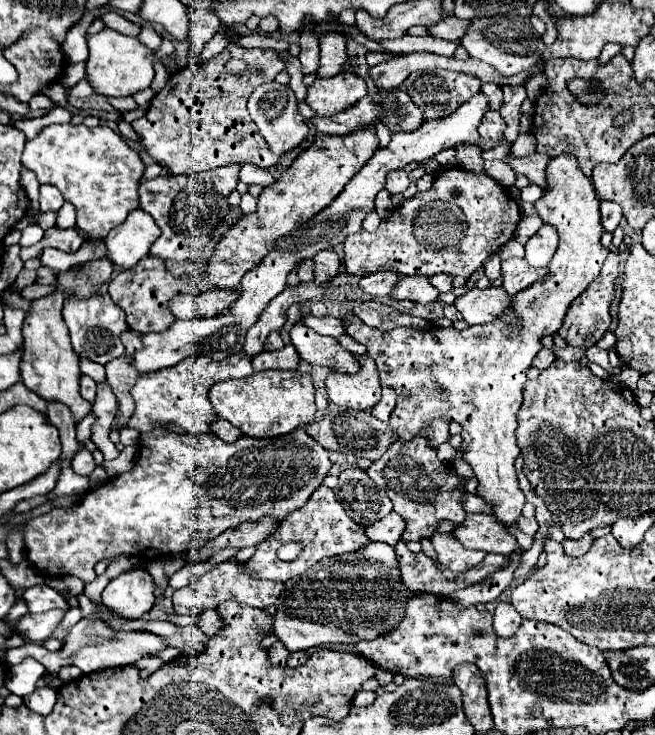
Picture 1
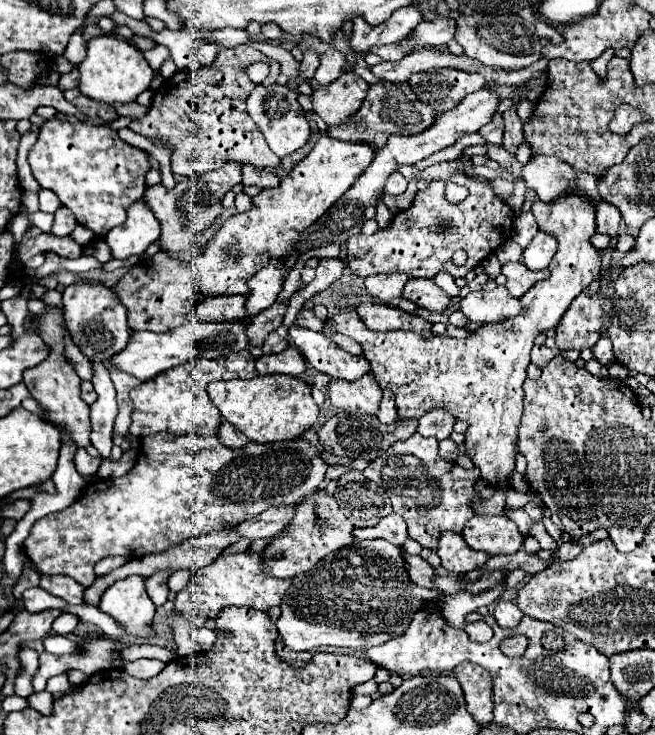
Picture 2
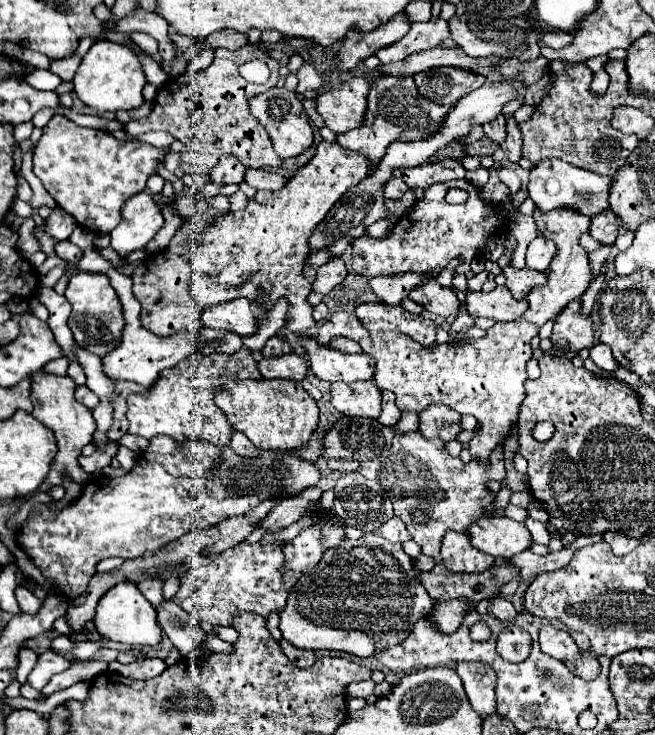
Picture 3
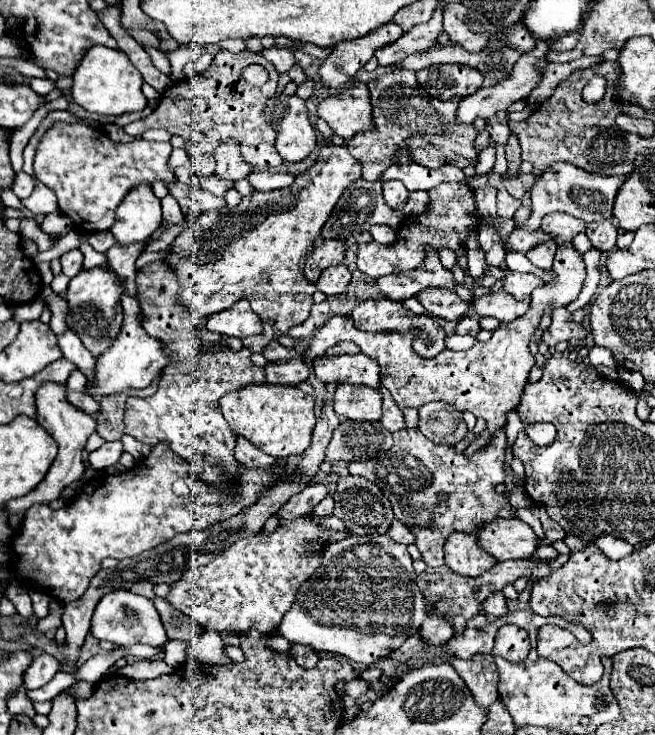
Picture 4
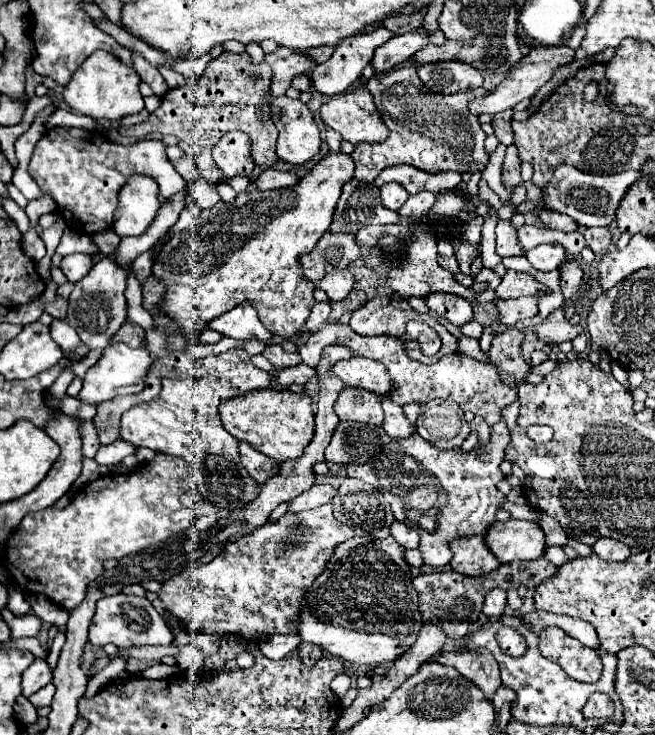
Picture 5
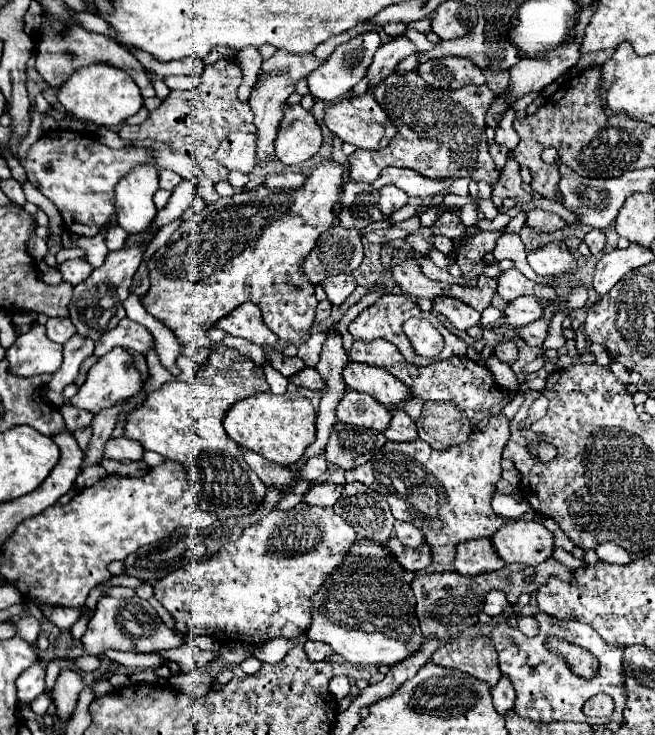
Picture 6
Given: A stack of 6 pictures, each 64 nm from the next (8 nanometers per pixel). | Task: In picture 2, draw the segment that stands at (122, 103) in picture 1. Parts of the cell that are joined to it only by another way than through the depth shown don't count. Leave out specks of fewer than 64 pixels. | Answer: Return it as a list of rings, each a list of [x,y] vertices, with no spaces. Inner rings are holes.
[[[130,102],[130,104],[114,104],[114,108],[116,108],[116,112],[118,112],[120,116],[134,116],[134,118],[140,118],[140,116],[144,116],[144,114],[148,112],[148,108],[140,106],[138,102]]]

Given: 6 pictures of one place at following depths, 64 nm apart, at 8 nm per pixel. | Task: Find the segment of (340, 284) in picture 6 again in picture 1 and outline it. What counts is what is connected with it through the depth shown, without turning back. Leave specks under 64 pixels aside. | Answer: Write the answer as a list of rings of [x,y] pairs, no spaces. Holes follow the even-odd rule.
[[[322,250],[314,256],[314,280],[326,282],[328,278],[336,276],[340,270],[340,256],[334,250]]]

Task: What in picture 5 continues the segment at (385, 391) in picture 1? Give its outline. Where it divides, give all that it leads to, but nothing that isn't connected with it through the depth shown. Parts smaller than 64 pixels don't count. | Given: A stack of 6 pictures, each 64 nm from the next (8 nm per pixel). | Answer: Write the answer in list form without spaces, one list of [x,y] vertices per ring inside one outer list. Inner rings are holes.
[[[388,396],[382,398],[382,408],[384,408],[384,432],[390,434],[392,438],[406,438],[414,432],[414,426],[406,420],[402,408],[394,404]]]

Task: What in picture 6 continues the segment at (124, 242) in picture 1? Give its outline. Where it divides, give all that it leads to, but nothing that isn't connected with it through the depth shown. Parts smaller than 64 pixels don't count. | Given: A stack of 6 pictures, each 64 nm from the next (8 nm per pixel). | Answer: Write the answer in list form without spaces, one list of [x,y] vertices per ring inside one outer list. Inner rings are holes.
[[[136,166],[118,182],[116,190],[116,218],[118,226],[128,234],[144,232],[156,216],[154,194],[160,190],[158,174],[150,166]]]

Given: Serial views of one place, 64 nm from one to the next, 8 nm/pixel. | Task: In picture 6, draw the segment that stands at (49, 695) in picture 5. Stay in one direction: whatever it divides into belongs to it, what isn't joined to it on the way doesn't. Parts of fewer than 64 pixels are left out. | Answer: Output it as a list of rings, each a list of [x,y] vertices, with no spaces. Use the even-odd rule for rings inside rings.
[[[42,692],[30,706],[32,706],[32,710],[34,710],[36,714],[44,714],[44,712],[50,708],[50,704],[52,704],[52,700],[50,700],[48,692]]]

